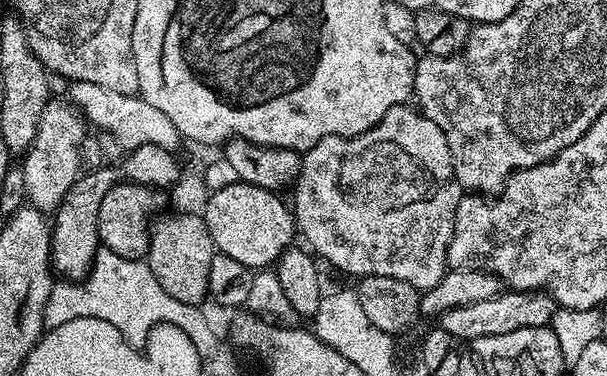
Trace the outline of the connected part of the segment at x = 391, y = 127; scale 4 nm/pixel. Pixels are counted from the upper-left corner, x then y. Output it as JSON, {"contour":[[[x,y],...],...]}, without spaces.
{"contour":[[[411,105],[394,107],[389,109],[389,113],[385,113],[381,122],[373,125],[373,129],[369,129],[360,135],[330,135],[325,137],[321,141],[317,141],[317,145],[313,145],[307,151],[302,152],[301,158],[303,164],[299,170],[299,180],[293,184],[295,226],[301,239],[304,239],[302,242],[324,264],[327,262],[329,266],[336,267],[337,270],[344,271],[347,275],[355,275],[354,277],[365,275],[397,277],[397,281],[405,281],[408,285],[413,285],[413,289],[417,289],[420,293],[433,289],[443,280],[444,275],[449,270],[447,246],[455,228],[455,214],[461,198],[461,188],[455,180],[455,170],[449,153],[449,141],[445,141],[445,133],[441,133],[441,129],[437,125],[433,125],[433,121],[429,121],[429,117],[425,117]]]}

